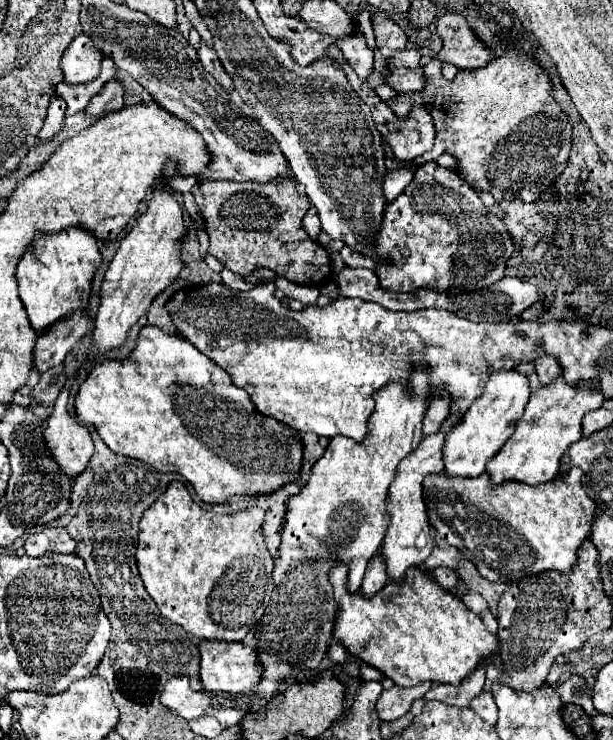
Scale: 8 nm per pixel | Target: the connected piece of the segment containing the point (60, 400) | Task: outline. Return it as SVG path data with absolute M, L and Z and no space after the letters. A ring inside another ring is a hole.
M71 383L61 389L55 401L55 409L47 419L45 439L49 453L59 463L63 473L77 477L89 465L93 455L93 439L89 429L69 413L69 389Z

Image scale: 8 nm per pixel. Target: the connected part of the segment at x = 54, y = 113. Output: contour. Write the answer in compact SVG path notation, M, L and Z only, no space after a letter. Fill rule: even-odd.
M53 99L51 105L49 105L49 113L47 113L47 119L45 119L45 127L41 129L39 133L39 139L41 143L49 143L53 137L57 137L63 129L63 121L65 121L65 101L63 99Z

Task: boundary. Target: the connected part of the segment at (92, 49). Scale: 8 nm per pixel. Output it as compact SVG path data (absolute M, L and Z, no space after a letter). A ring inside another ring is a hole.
M77 35L61 59L65 83L85 83L95 79L99 75L103 57L105 55L93 45L89 35Z

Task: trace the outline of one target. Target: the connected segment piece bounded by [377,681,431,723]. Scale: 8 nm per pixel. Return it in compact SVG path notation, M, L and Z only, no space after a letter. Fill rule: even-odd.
M421 683L421 685L415 685L415 687L399 687L399 685L393 685L391 689L385 689L377 701L377 717L381 723L387 723L387 721L395 721L399 717L403 717L413 701L421 699L427 691L431 689L431 683Z

